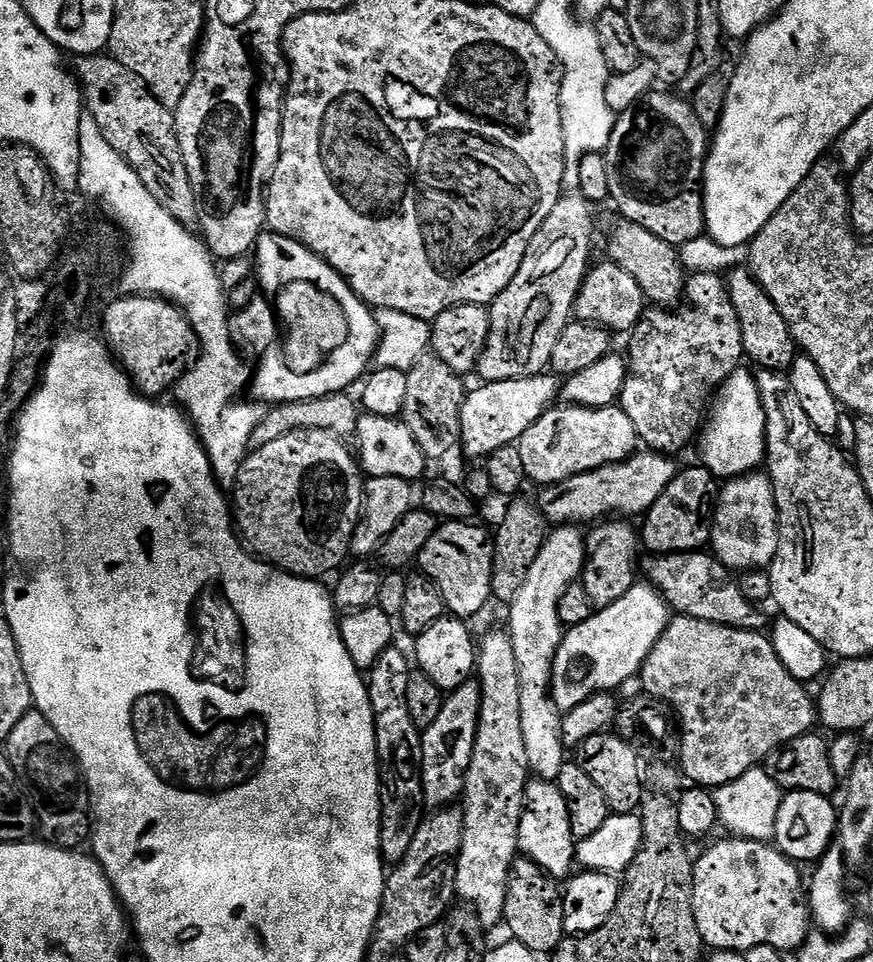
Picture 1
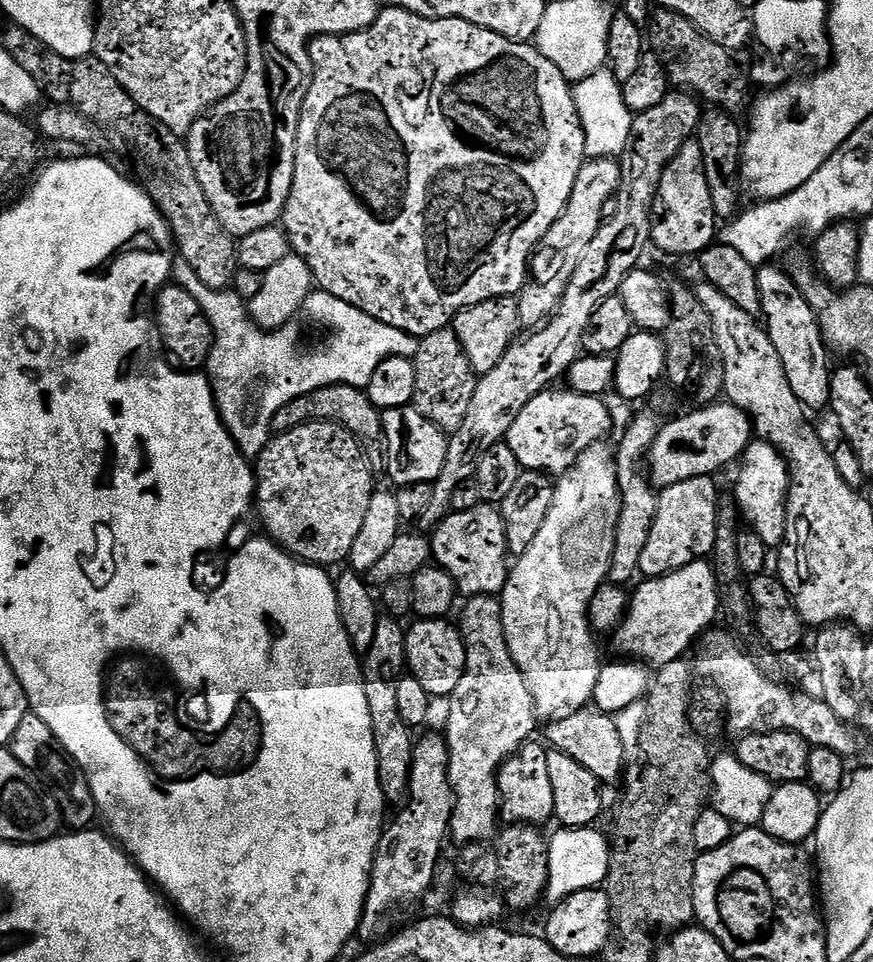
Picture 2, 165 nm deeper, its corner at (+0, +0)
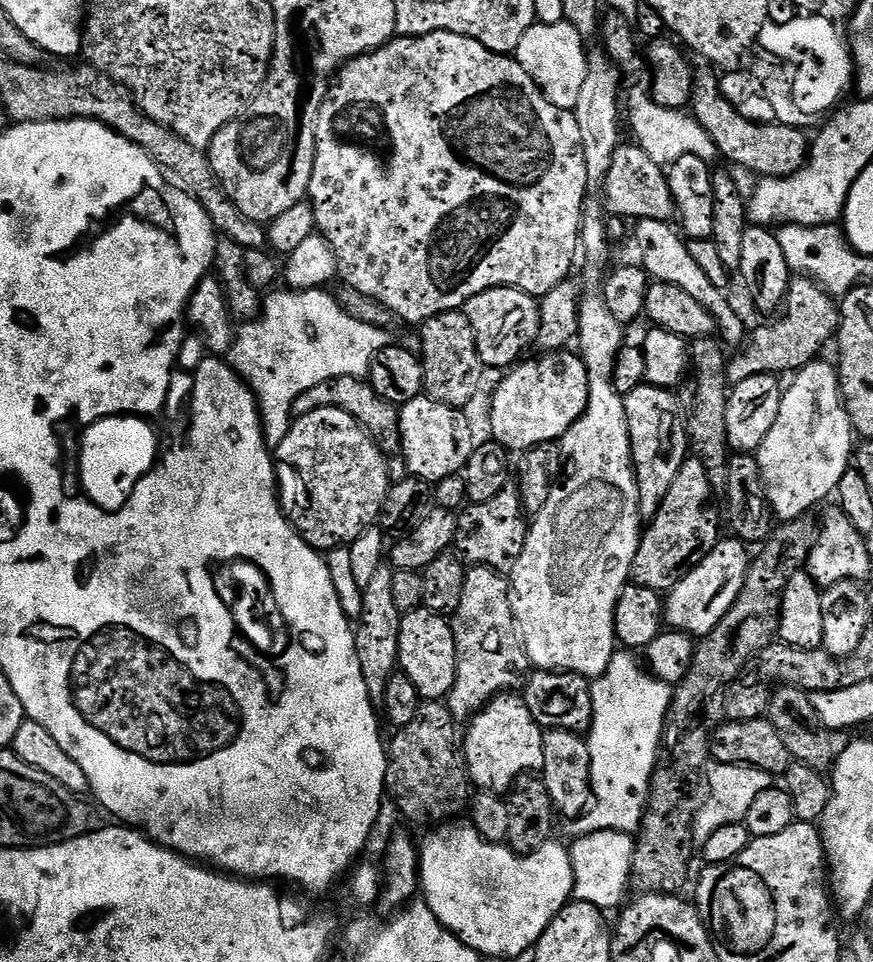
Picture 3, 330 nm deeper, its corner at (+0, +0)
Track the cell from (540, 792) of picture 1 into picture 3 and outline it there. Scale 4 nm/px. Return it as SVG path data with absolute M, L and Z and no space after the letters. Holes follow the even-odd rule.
M505 694L495 696L481 712L477 712L467 725L468 733L462 736L464 762L468 765L468 779L476 784L481 793L504 794L516 783L517 778L525 774L536 774L544 766L544 733L545 729L530 714L526 702L519 695Z

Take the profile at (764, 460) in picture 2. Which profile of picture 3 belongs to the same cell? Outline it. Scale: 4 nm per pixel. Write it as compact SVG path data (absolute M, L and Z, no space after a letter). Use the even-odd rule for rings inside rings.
M817 358L795 373L792 385L783 389L784 397L778 410L778 418L774 418L774 426L770 426L770 434L762 438L762 446L754 454L758 466L762 470L762 482L768 495L768 507L773 517L783 522L811 513L815 504L823 502L836 491L838 482L842 482L842 474L850 467L854 456L854 433L848 412L844 408L844 396L840 392L840 378L835 367L823 364Z

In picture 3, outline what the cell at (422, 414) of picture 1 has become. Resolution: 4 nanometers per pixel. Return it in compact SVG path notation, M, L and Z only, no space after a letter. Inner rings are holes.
M463 311L443 312L419 325L420 348L418 355L424 365L424 392L431 398L451 408L467 409L467 404L476 396L480 379L486 369L474 342L470 322Z

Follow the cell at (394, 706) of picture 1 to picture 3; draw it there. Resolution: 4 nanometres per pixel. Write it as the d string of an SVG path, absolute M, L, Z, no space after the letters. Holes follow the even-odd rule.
M385 566L374 574L370 586L366 586L362 598L362 614L355 625L356 653L362 666L362 678L366 678L366 690L374 702L383 701L386 694L386 682L390 682L392 673L400 663L398 654L398 634L400 633L401 612L394 606L393 569Z

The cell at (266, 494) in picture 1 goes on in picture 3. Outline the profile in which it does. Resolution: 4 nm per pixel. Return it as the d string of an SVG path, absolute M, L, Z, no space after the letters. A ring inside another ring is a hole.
M327 408L295 417L292 429L274 449L274 463L280 507L292 527L311 548L327 550L351 546L365 530L379 521L390 487L390 464L364 427L346 414L346 410Z

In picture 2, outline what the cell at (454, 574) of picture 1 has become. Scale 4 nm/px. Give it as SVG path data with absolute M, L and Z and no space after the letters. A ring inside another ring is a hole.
M481 502L472 508L453 510L436 525L430 539L435 563L452 575L465 597L503 592L510 571L510 553L499 507Z

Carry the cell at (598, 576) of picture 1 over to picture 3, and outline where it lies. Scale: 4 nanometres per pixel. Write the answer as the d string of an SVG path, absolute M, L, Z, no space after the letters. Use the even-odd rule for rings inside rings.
M645 382L623 396L626 422L630 430L632 469L636 475L640 499L640 514L648 522L658 514L662 498L666 498L678 470L682 470L685 460L690 456L688 431L684 425L685 413L682 411L682 400L676 395L675 391L656 388Z

